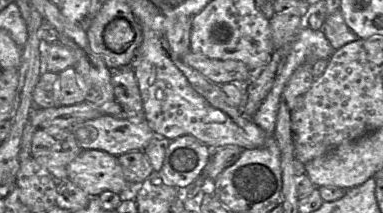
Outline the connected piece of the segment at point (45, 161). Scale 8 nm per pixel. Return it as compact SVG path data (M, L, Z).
M39 128L32 137L31 157L46 168L56 181L67 179L67 166L82 151L69 129Z

